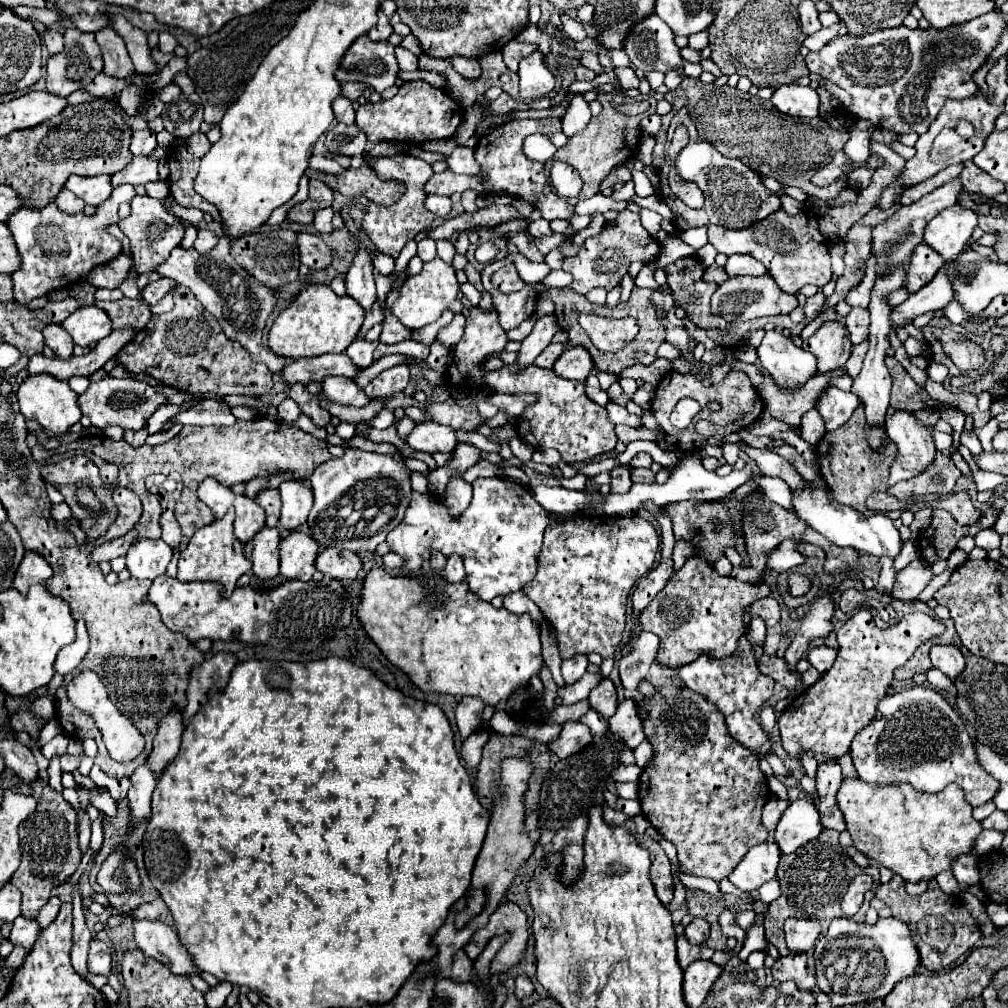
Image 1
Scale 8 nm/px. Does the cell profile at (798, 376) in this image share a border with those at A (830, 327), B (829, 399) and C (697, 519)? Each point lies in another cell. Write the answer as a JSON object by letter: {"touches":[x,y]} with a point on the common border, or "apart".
{"A":{"touches":[814,356]},"B":"apart","C":"apart"}

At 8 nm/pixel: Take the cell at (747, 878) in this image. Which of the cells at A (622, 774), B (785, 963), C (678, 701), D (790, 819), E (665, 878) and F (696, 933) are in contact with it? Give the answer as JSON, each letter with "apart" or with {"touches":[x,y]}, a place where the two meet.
{"A":"apart","B":"apart","C":{"touches":[743,856]},"D":{"touches":[778,847]},"E":"apart","F":"apart"}

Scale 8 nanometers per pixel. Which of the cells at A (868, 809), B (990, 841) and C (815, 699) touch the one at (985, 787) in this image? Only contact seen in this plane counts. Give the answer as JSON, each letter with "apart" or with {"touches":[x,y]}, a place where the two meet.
{"A":{"touches":[919,790]},"B":"apart","C":{"touches":[868,723]}}

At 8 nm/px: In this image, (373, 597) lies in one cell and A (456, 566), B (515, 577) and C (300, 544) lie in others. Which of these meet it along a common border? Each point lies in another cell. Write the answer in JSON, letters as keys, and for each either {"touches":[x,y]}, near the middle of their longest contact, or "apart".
{"A":{"touches":[450,581]},"B":{"touches":[474,593]},"C":"apart"}

